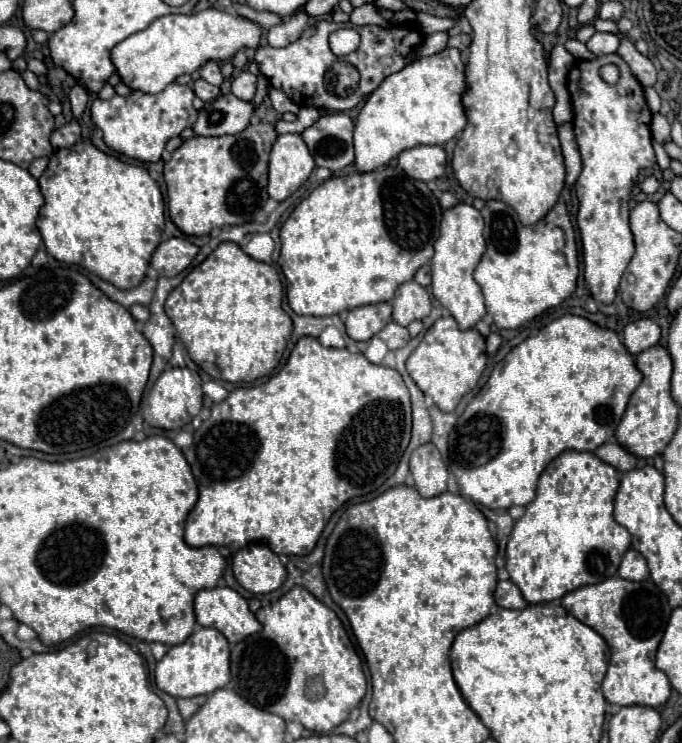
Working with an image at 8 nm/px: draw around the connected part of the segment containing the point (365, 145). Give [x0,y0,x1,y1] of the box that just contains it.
[355,48,467,172]

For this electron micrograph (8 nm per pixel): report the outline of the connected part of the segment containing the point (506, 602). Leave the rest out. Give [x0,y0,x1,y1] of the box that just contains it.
[495,582,527,608]

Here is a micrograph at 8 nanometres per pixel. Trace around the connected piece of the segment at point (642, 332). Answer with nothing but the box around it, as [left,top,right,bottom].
[623,318,661,356]

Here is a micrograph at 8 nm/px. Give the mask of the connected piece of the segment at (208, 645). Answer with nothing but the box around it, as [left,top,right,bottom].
[155,628,229,698]

